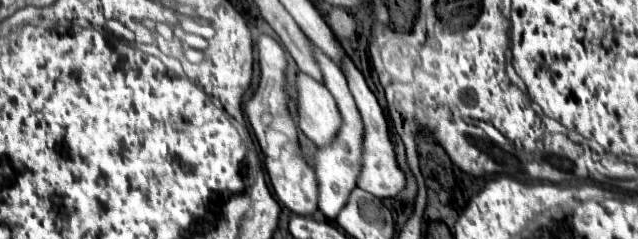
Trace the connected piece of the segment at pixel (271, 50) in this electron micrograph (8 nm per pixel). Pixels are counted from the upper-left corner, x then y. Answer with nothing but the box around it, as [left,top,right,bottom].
[245,34,317,214]

